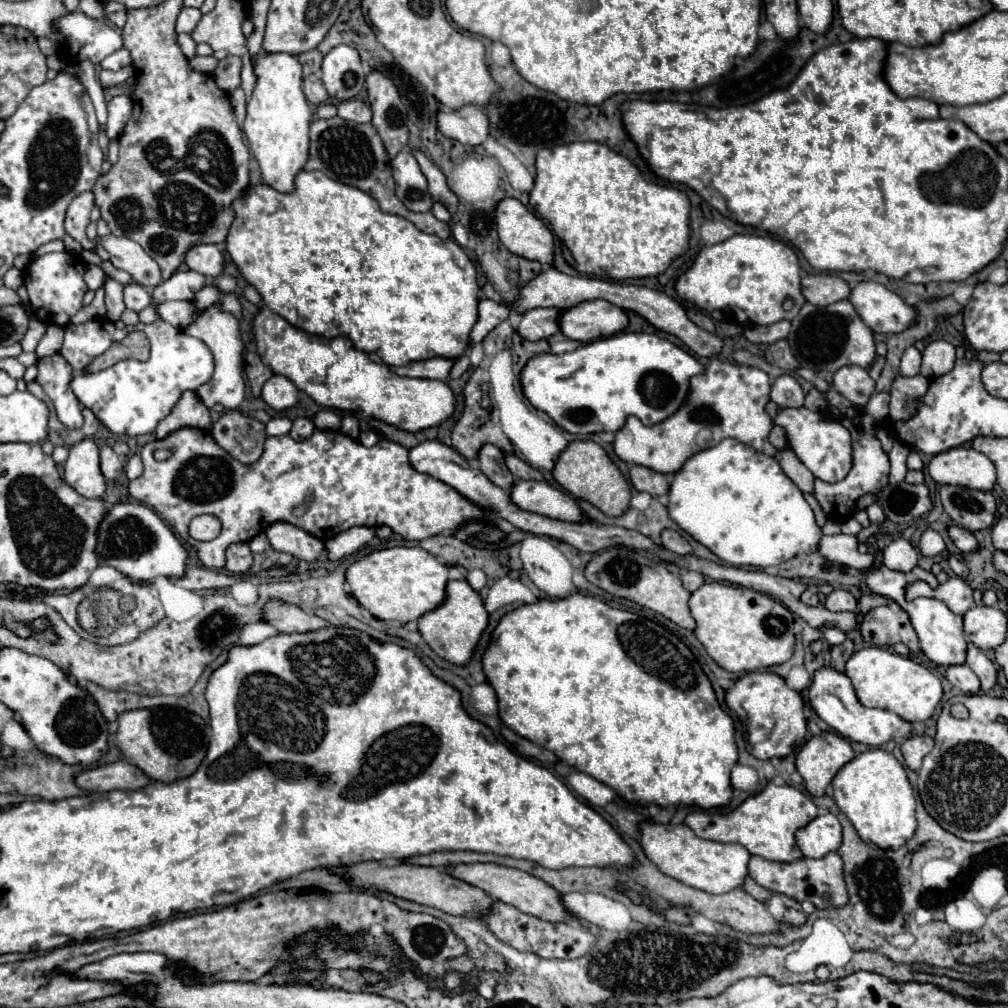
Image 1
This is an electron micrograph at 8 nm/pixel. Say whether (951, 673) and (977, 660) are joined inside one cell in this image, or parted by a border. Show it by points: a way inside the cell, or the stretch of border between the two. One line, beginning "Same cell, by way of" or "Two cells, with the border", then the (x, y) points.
Two cells, with the border (966, 663), (974, 671), (974, 674), (976, 674), (976, 676), (978, 676), (978, 678), (980, 679), (982, 694)

